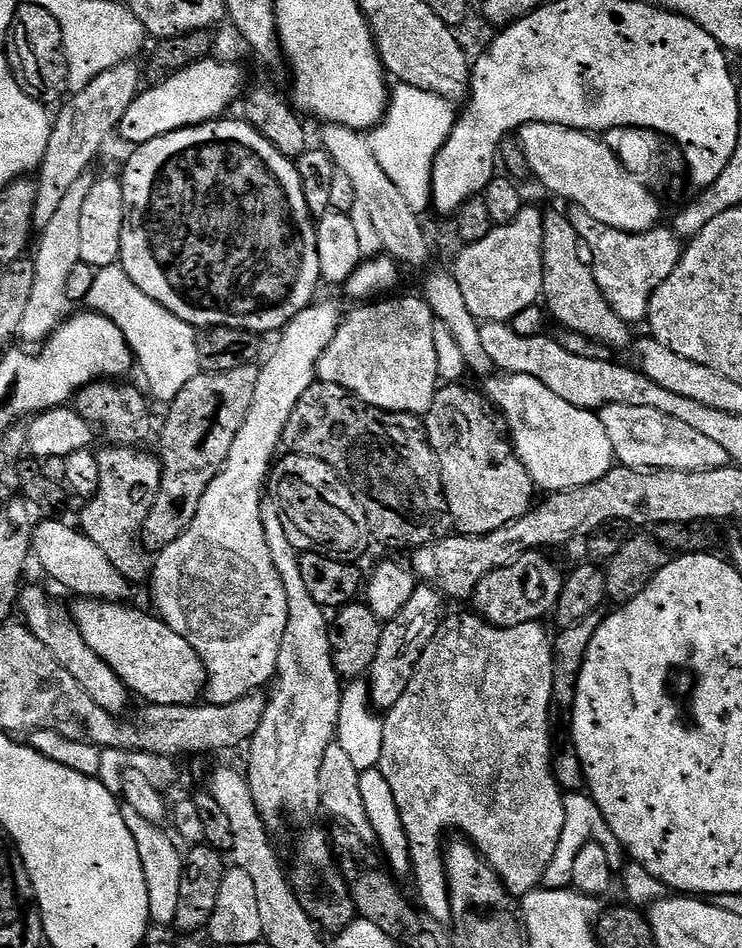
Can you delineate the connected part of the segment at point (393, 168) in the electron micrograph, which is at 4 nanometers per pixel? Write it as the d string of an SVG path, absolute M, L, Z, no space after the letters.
M397 83L391 89L384 119L371 129L368 136L374 158L378 158L390 182L398 186L398 191L406 197L410 210L417 214L429 211L432 202L432 167L438 150L442 150L458 119L457 109L452 108L455 108L453 101L438 94Z

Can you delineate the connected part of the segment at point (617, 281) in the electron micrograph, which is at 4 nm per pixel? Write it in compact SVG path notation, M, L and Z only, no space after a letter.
M573 207L571 211L567 213L567 218L579 234L590 257L598 290L602 290L606 302L610 302L614 314L618 314L618 318L622 318L630 326L636 326L639 320L640 323L647 321L648 306L654 290L658 290L658 286L666 282L666 278L674 272L674 266L680 261L680 237L668 226L657 226L645 232L614 230L614 226L606 226L598 222L598 218L590 218L586 210Z

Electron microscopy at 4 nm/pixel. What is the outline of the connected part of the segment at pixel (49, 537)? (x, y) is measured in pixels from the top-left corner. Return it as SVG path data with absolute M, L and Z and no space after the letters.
M44 518L44 520L35 525L32 529L32 551L34 560L44 567L44 572L56 584L61 584L68 592L73 592L73 597L87 598L90 600L110 600L113 602L124 602L129 598L128 587L130 581L128 577L123 576L118 569L110 562L110 558L106 558L106 554L102 554L102 550L98 550L98 546L94 546L94 542L90 542L90 538L86 538L79 527L63 524L60 518Z

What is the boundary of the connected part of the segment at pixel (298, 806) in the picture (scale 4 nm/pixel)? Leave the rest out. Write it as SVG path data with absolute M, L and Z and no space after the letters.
M271 502L261 505L263 532L266 534L266 546L269 547L270 558L273 559L274 568L282 580L283 590L287 600L286 632L279 646L278 666L274 683L267 693L268 704L264 707L262 726L258 726L258 734L249 740L246 745L248 752L248 768L246 775L250 794L254 798L254 806L258 806L264 823L273 826L280 820L283 812L292 816L300 816L303 812L321 811L320 783L318 774L322 774L322 754L330 747L336 738L338 714L340 713L340 694L342 691L342 678L336 672L332 661L332 639L330 624L325 609L318 606L317 602L307 591L301 570L300 555L290 538L283 529L281 515L277 507Z

